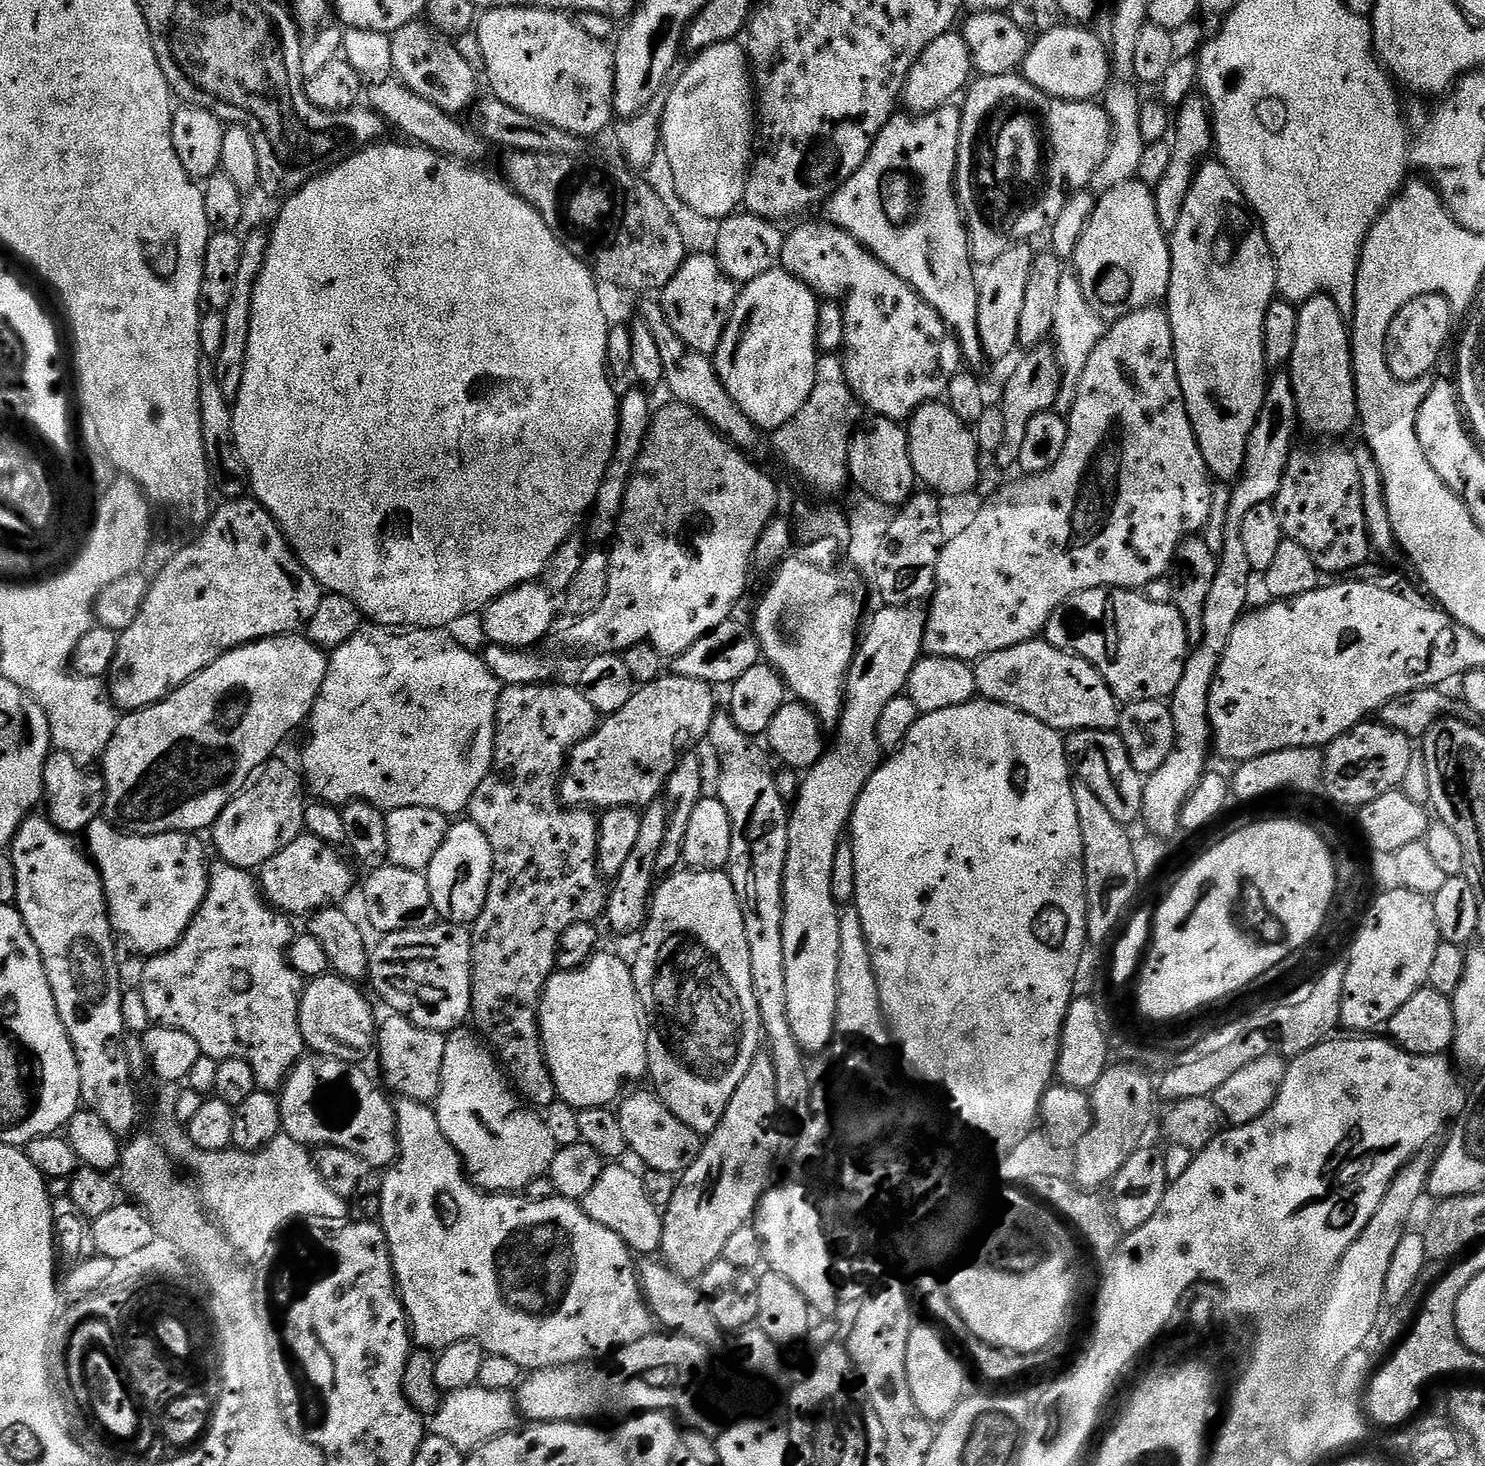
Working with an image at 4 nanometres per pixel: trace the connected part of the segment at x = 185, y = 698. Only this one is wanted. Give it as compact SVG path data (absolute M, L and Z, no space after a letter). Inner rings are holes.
M285 634L282 636L267 636L264 640L255 640L253 644L244 644L241 648L235 648L229 652L223 652L217 660L210 662L210 666L203 668L198 674L194 674L180 688L176 688L169 696L152 704L149 708L137 708L119 717L116 732L112 735L112 741L108 743L102 757L102 777L104 780L104 808L103 815L113 825L127 830L138 836L157 836L167 832L190 832L200 834L211 829L215 820L222 814L223 808L235 798L237 792L247 782L248 776L258 766L277 755L276 747L299 726L311 717L312 707L316 701L316 695L320 692L322 682L326 678L328 669L328 656L325 649L312 643L304 634Z

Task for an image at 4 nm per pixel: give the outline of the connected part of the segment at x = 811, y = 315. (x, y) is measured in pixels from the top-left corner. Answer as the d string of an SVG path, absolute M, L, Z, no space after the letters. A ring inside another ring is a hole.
M780 266L739 289L714 363L726 394L761 430L775 430L790 422L806 406L806 398L818 382L816 331L820 305L812 289Z

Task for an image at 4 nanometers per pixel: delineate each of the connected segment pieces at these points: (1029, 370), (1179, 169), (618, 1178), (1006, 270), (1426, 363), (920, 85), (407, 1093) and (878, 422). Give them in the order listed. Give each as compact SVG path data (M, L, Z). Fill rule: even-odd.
M1043 342L1038 347L1025 351L1020 365L1012 372L1012 377L1004 384L1004 401L999 405L1005 418L1006 430L1002 437L1002 446L994 453L994 460L997 460L999 467L1008 470L1008 467L1018 465L1018 454L1022 454L1022 441L1026 439L1026 429L1030 426L1030 418L1039 412L1051 412L1057 407L1056 399L1060 396L1062 389L1062 373L1056 359L1056 350L1051 343Z
M1193 94L1186 97L1178 105L1177 112L1180 113L1177 116L1175 113L1174 116L1174 139L1171 141L1172 161L1170 167L1166 169L1162 182L1158 182L1154 186L1158 222L1169 234L1178 226L1178 218L1182 218L1182 206L1186 206L1186 194L1190 194L1190 186L1196 177L1197 168L1214 148L1212 113L1208 107L1208 101L1204 99L1203 95Z
M620 1162L609 1163L602 1174L598 1174L598 1182L594 1182L590 1194L584 1196L582 1207L586 1215L594 1218L594 1222L614 1230L614 1234L618 1234L618 1238L622 1238L633 1253L659 1253L662 1212L646 1196L643 1175L639 1171L631 1172L623 1168Z
M1027 243L1015 244L1002 258L983 269L979 277L980 297L978 298L978 334L982 338L984 355L989 361L1004 360L1012 351L1018 348L1018 318L1022 318L1022 297L1026 294L1026 278L1030 275L1033 249L1028 249Z
M1435 292L1422 294L1402 310L1390 322L1390 330L1386 334L1386 366L1390 366L1390 374L1402 382L1414 382L1414 378L1422 378L1422 374L1432 372L1435 364L1439 362L1444 347L1448 344L1448 335L1452 332L1452 307L1447 295Z
M956 30L942 34L934 38L934 42L930 42L930 46L926 46L926 50L922 50L914 62L904 83L903 107L908 107L905 109L909 113L923 114L951 105L955 101L952 99L956 95L959 97L969 87L973 76L972 55L964 35Z
M388 1014L385 1020L379 1021L374 1052L380 1055L380 1068L389 1093L397 1092L397 1097L417 1100L420 1104L435 1101L440 1092L440 1071L446 1054L445 1033L419 1028L405 1016Z
M875 414L867 418L861 419L853 428L852 440L848 443L848 475L851 483L856 483L864 491L865 497L893 506L903 505L918 488L916 471L910 462L905 425Z

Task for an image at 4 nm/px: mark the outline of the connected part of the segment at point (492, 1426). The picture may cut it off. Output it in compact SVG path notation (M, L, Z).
M475 1383L468 1388L447 1393L441 1399L439 1408L431 1413L430 1432L433 1436L446 1438L446 1442L454 1442L458 1449L471 1450L501 1432L517 1431L521 1420L511 1391L486 1390Z

